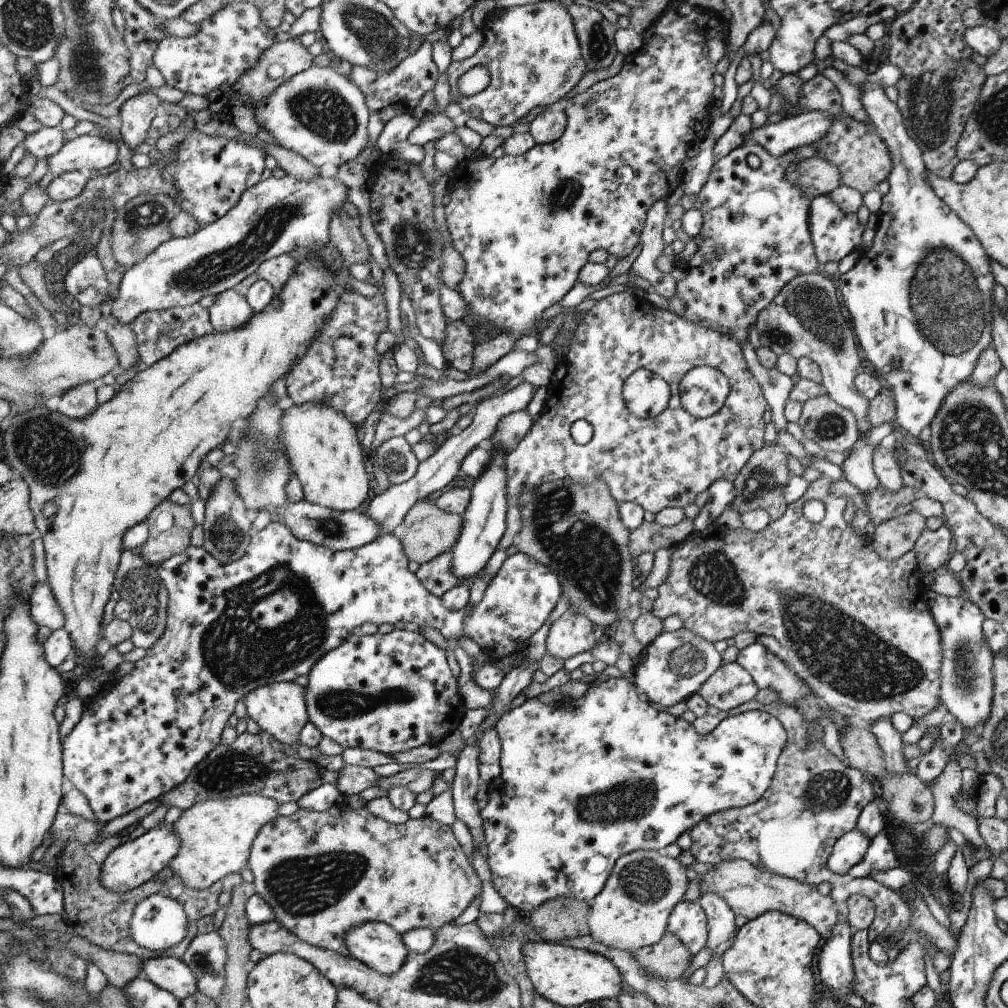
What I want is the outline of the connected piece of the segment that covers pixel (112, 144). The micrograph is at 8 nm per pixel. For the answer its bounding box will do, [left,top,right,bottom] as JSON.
[48,134,118,177]

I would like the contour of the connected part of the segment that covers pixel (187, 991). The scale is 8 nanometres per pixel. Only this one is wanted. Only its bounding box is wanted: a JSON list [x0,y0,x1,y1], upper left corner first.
[142,954,198,1001]

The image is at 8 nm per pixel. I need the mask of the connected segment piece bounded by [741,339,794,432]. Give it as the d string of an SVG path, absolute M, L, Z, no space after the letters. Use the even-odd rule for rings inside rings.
M749 339L742 342L741 350L749 370L762 388L763 396L768 402L770 412L772 412L776 431L786 430L788 422L784 416L784 406L786 406L790 392L793 390L794 384L791 378L779 372L778 368L764 368Z

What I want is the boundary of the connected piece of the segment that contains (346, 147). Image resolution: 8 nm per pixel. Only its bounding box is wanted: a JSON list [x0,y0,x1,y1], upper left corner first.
[253,65,368,167]

